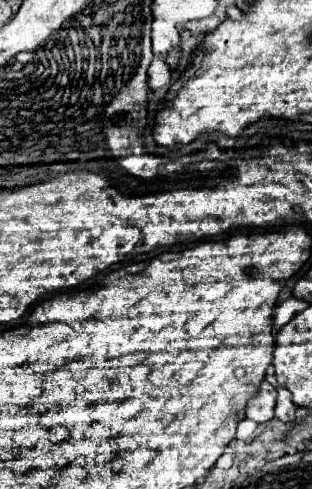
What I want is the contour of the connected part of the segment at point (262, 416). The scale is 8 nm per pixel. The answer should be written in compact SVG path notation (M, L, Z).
M262 381L256 397L252 397L246 405L246 417L256 423L266 423L274 419L274 405L276 405L276 389L268 381Z

